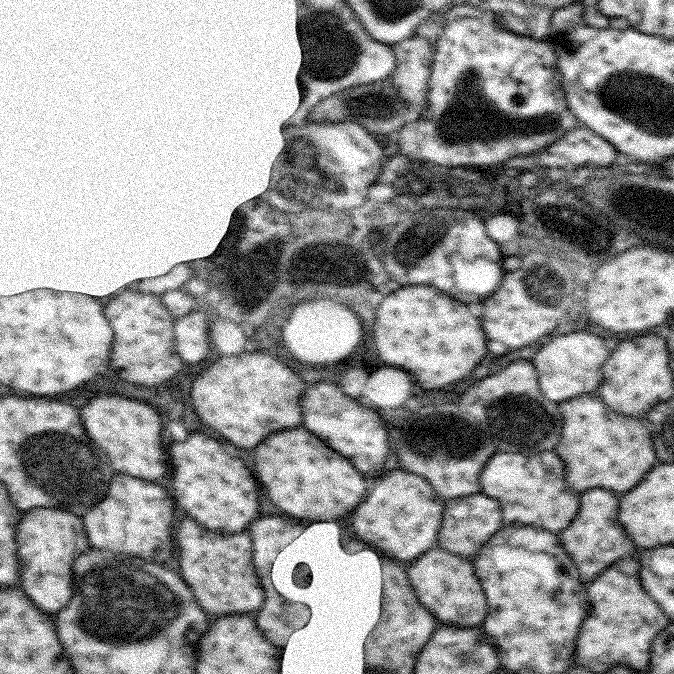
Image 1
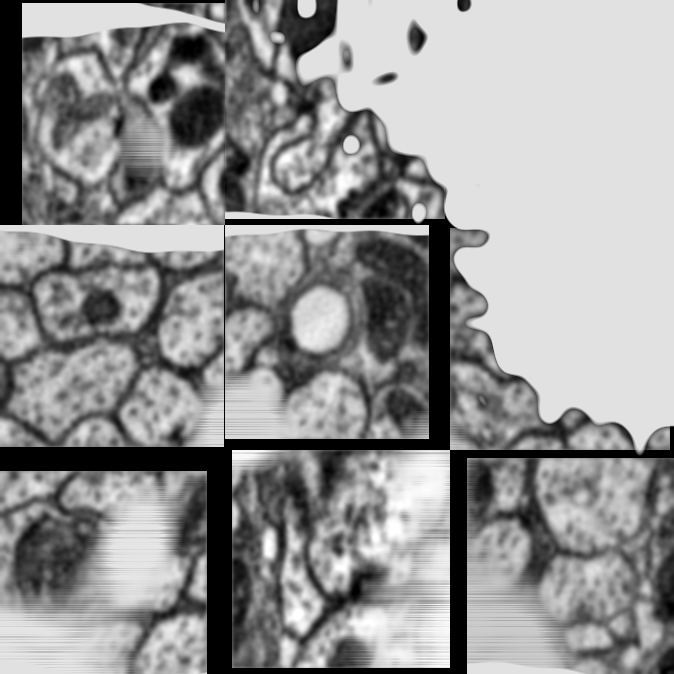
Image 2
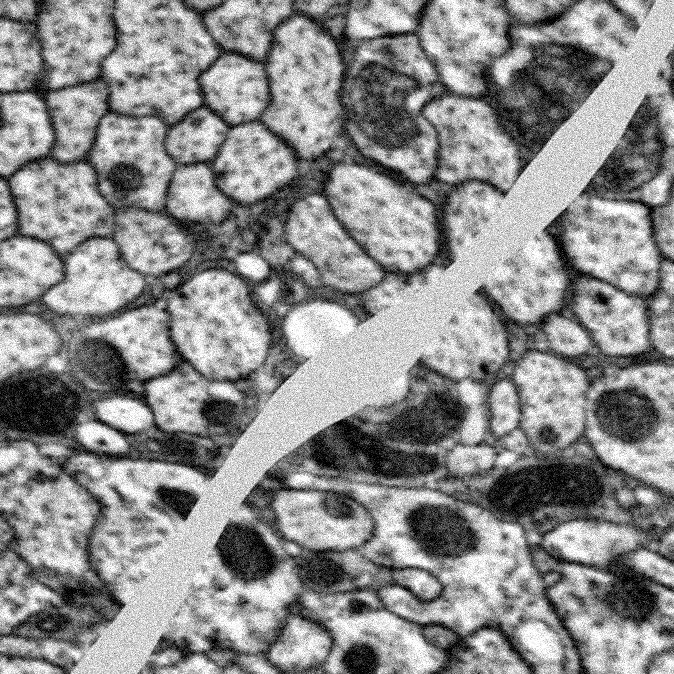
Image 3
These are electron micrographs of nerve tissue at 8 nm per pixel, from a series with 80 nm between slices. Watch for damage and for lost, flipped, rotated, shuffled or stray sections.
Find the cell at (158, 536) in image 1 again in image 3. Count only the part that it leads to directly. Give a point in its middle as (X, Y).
(610, 239)

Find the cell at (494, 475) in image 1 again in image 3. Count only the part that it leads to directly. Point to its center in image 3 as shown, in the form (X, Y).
(131, 168)

